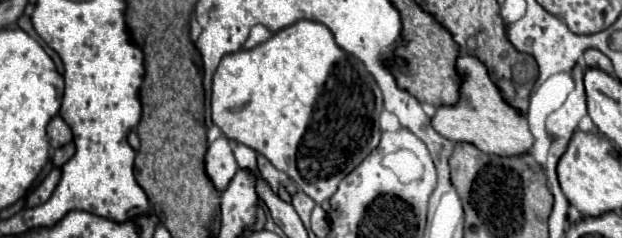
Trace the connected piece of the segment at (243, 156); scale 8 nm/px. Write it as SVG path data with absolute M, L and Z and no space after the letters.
M237 144L233 152L235 152L235 158L237 158L237 162L239 162L241 168L247 166L249 170L255 170L255 172L257 172L257 162L255 162L257 152L255 152L253 148L249 148L249 146L245 146L245 144Z

